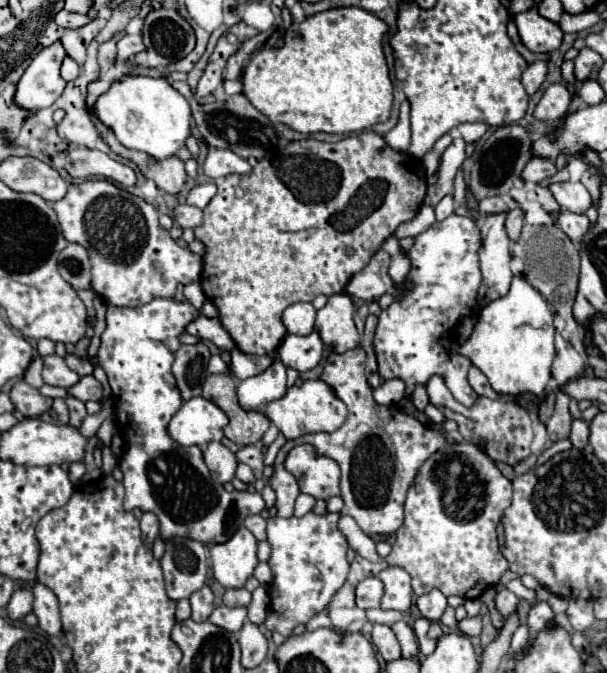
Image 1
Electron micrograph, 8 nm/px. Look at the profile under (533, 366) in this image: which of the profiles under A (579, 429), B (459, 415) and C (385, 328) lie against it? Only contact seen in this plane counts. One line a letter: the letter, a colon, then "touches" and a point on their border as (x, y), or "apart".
A: apart
B: touches (509, 397)
C: touches (462, 354)

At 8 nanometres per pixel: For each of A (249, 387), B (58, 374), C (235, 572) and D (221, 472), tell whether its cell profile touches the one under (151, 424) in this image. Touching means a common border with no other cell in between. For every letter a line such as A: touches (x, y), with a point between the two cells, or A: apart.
A: apart
B: apart
C: touches (228, 539)
D: touches (209, 470)

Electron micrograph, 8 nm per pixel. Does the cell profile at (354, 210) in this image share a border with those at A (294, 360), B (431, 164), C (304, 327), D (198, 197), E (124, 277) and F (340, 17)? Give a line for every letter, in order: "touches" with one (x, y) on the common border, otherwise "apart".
A: touches (279, 344)
B: touches (422, 167)
C: touches (286, 308)
D: touches (213, 196)
E: touches (202, 268)
F: touches (358, 131)

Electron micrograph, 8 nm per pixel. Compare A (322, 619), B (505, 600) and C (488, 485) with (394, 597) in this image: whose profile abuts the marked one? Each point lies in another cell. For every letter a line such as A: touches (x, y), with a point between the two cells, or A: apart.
A: apart
B: apart
C: touches (408, 574)

